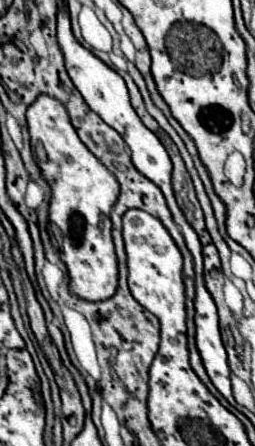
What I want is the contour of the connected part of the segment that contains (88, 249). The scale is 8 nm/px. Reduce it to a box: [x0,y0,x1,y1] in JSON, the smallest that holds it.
[26,94,118,302]

